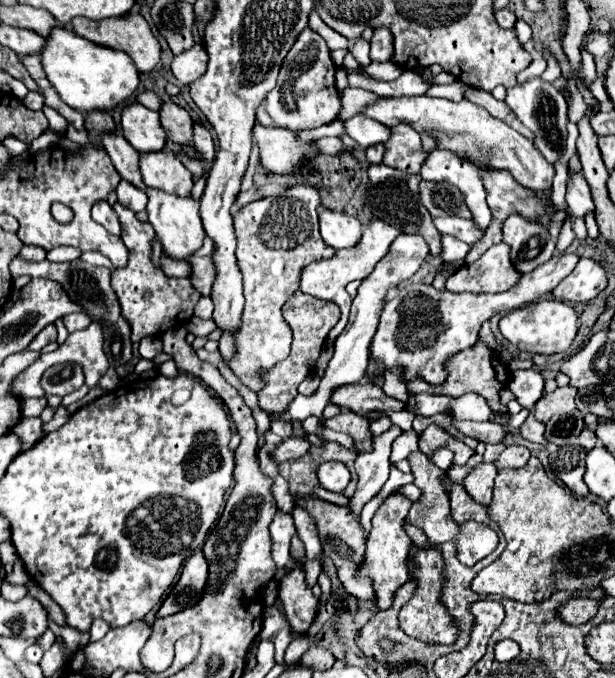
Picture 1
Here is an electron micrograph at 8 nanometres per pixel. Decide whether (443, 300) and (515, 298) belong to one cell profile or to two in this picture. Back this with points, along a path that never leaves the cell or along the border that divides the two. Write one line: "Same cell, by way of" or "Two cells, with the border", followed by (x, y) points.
Same cell, by way of (445, 305)

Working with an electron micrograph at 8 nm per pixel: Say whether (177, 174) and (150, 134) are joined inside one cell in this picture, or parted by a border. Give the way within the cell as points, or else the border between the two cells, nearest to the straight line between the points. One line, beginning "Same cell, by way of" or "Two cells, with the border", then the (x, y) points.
Two cells, with the border (141, 154), (148, 155), (150, 152), (163, 152), (168, 150)

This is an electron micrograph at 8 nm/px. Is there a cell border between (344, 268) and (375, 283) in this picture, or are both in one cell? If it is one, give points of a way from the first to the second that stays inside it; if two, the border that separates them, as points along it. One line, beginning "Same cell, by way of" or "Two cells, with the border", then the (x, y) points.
Two cells, with the border (362, 281), (374, 271), (379, 261), (383, 260), (384, 256), (387, 256), (392, 242), (401, 233)

